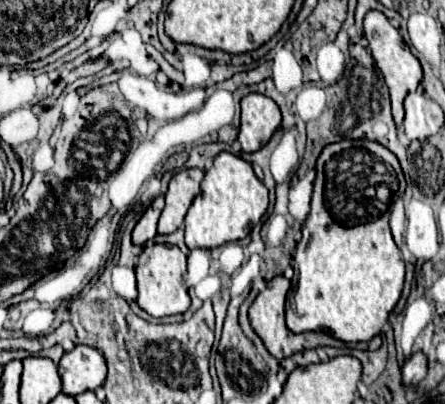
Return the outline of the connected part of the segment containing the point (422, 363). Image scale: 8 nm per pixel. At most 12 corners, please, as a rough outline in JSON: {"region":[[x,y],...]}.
{"region":[[411,355],[401,369],[405,387],[427,375],[427,357]]}

